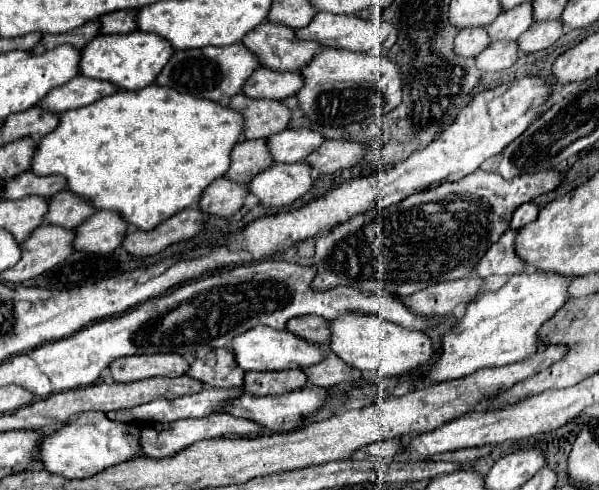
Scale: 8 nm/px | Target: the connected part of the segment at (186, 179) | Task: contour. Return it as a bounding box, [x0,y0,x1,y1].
[33,83,243,231]

